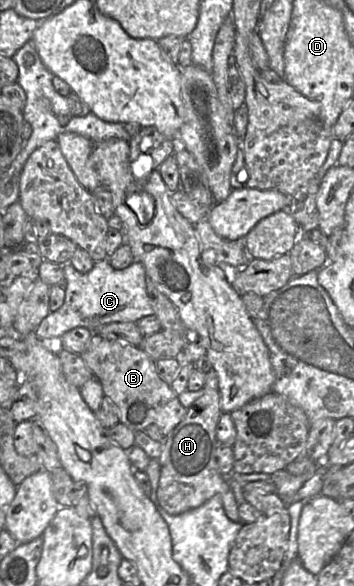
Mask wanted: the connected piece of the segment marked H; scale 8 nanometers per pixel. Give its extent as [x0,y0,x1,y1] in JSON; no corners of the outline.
[157,369,241,522]

